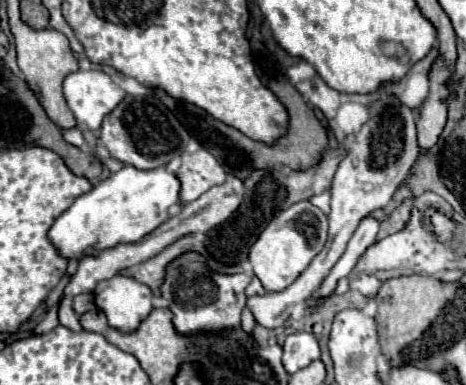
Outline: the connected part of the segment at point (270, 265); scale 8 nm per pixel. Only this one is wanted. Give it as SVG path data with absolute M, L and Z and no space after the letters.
M308 200L296 202L290 208L282 210L270 224L264 228L264 232L258 236L258 240L250 246L248 260L252 264L254 274L262 282L266 292L280 292L288 288L312 262L312 258L324 248L328 234L328 220L322 210L312 206Z

